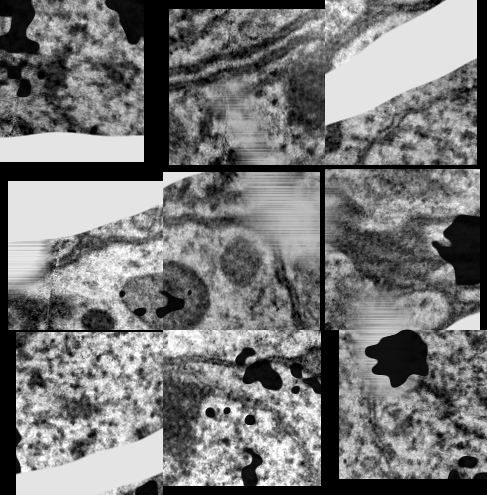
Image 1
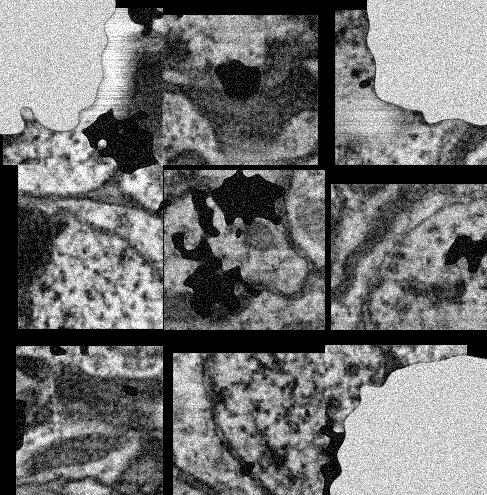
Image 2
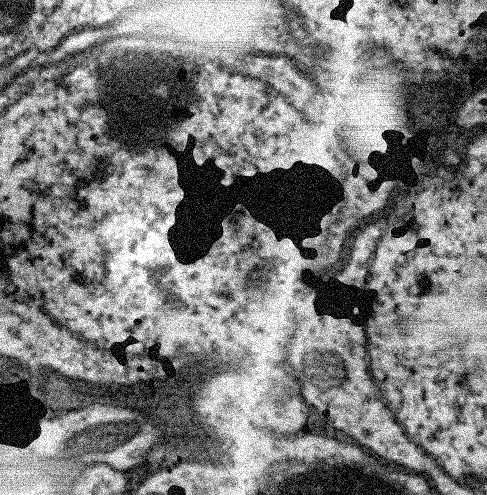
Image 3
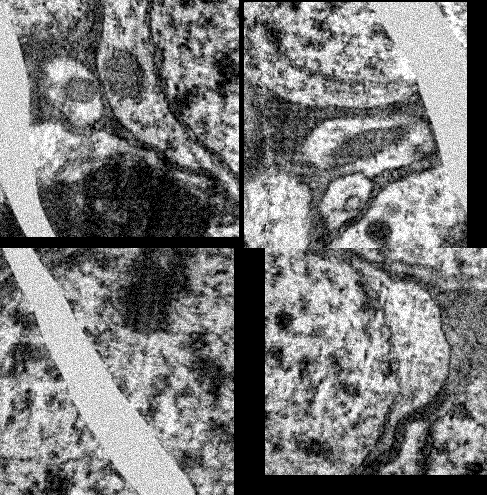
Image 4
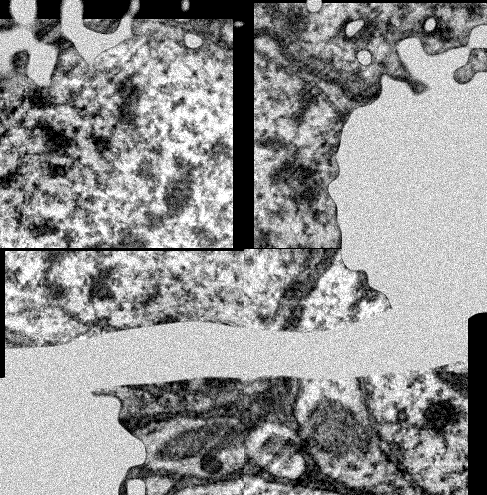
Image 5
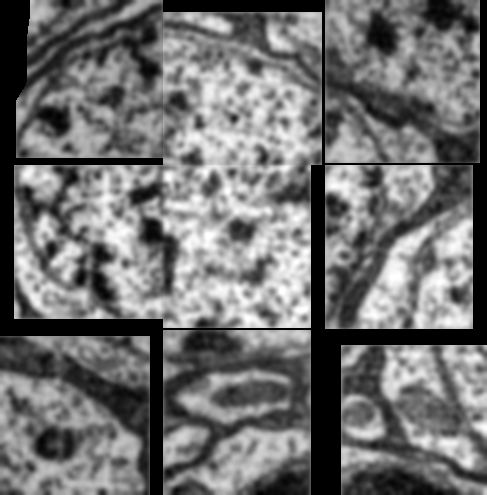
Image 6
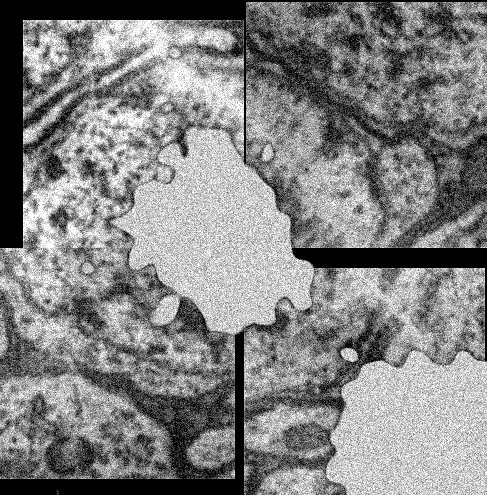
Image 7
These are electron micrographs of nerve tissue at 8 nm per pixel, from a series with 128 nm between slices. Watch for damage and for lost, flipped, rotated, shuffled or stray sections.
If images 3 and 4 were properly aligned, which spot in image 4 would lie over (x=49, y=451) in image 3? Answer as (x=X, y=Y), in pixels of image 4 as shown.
(x=282, y=168)

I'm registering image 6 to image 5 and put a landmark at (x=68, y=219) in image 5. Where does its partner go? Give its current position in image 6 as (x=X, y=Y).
(x=132, y=208)

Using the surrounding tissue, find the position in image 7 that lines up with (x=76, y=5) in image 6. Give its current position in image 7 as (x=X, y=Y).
(x=76, y=67)

